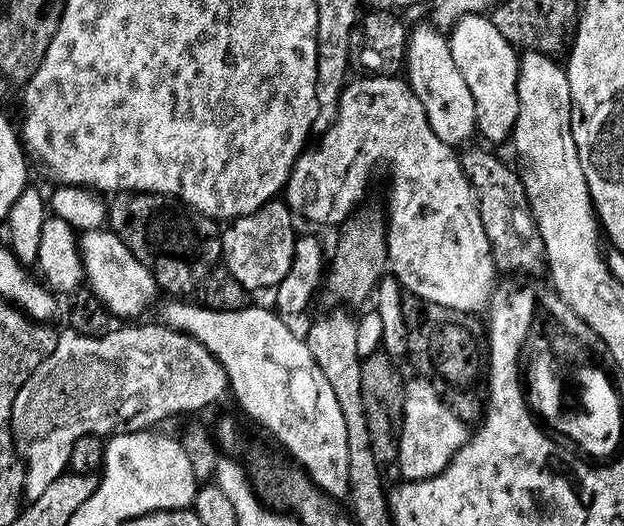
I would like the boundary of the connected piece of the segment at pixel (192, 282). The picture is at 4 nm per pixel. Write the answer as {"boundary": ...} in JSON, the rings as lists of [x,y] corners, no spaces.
{"boundary":[[[123,192],[112,197],[111,203],[108,205],[108,227],[117,236],[121,236],[122,242],[130,250],[131,254],[135,256],[143,264],[143,266],[150,269],[153,272],[154,278],[157,280],[157,287],[162,293],[170,292],[170,297],[173,298],[189,298],[196,293],[197,288],[203,282],[203,278],[207,278],[207,274],[212,272],[214,268],[218,267],[222,263],[222,248],[221,238],[222,229],[219,227],[218,221],[210,220],[209,217],[201,215],[200,212],[194,212],[192,208],[183,206],[180,200],[172,199],[168,196],[159,196],[156,192],[138,192],[136,194],[132,192]]]}

